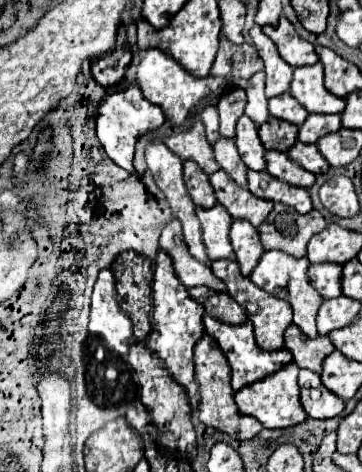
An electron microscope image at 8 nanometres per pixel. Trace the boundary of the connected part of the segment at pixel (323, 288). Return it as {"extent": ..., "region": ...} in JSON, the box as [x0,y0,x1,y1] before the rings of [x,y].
{"extent":[308,263,342,299],"region":[[[338,263],[310,265],[308,279],[324,299],[342,295],[342,285],[340,285],[342,283],[342,265],[338,265]]]}

